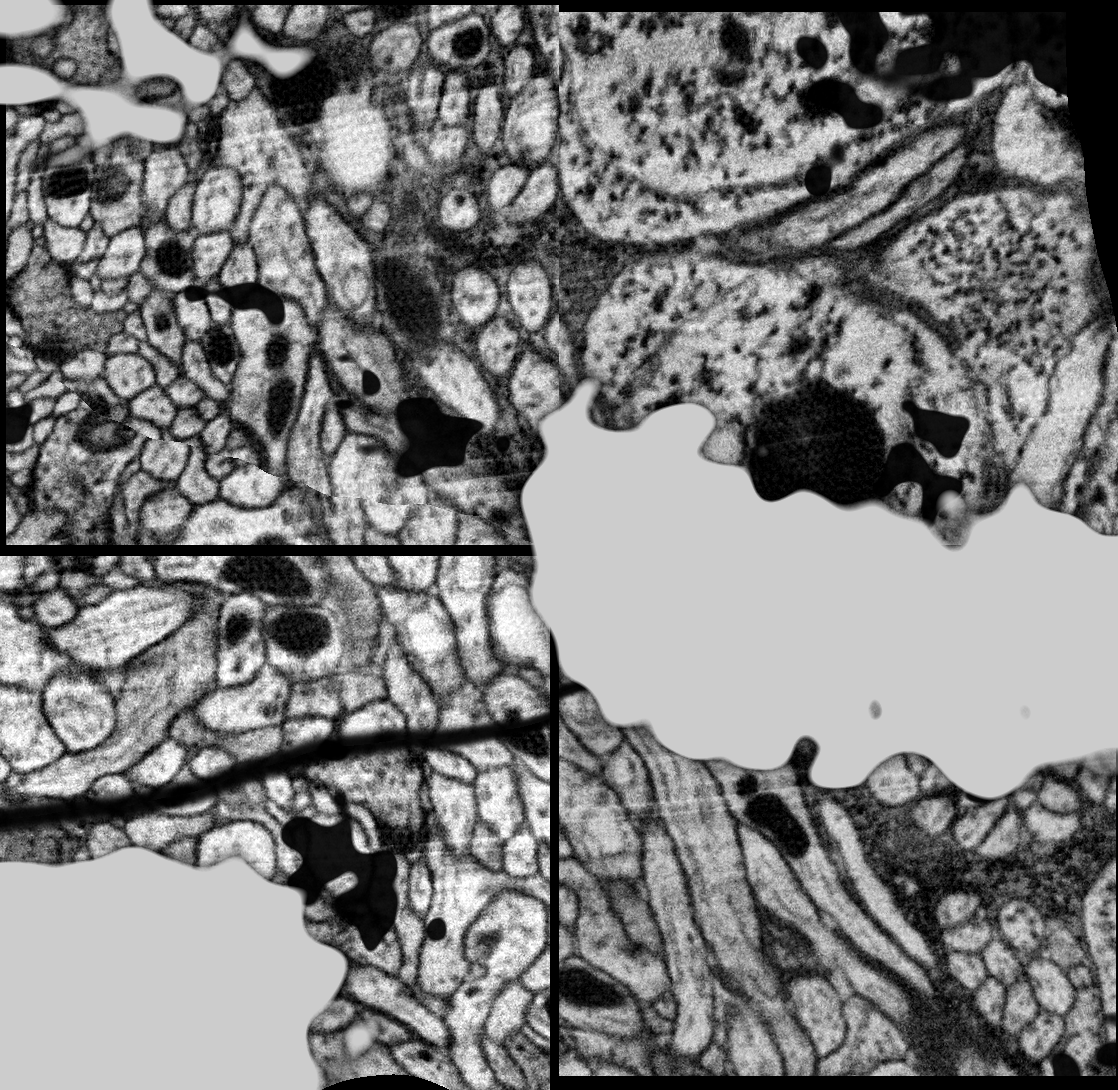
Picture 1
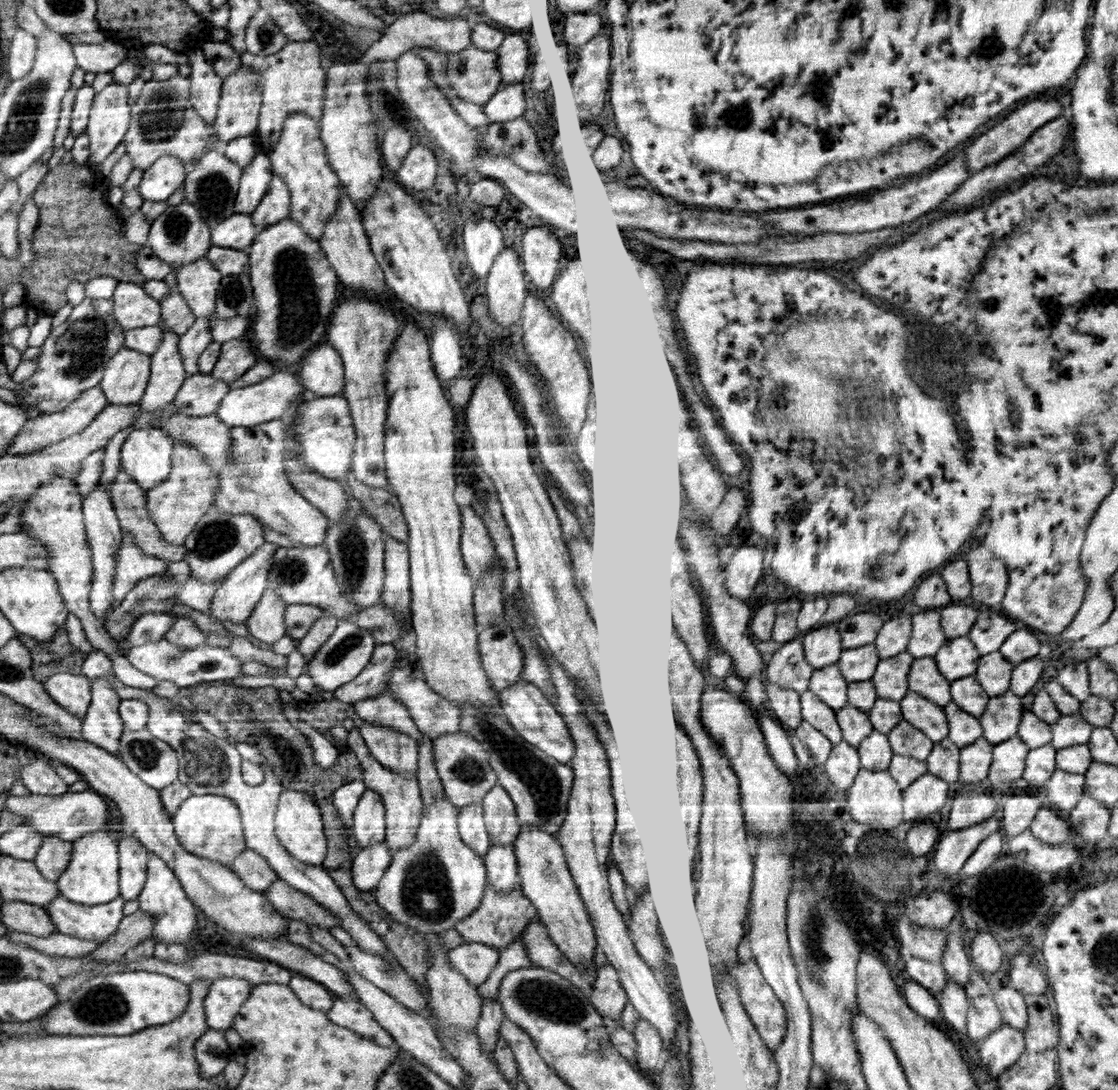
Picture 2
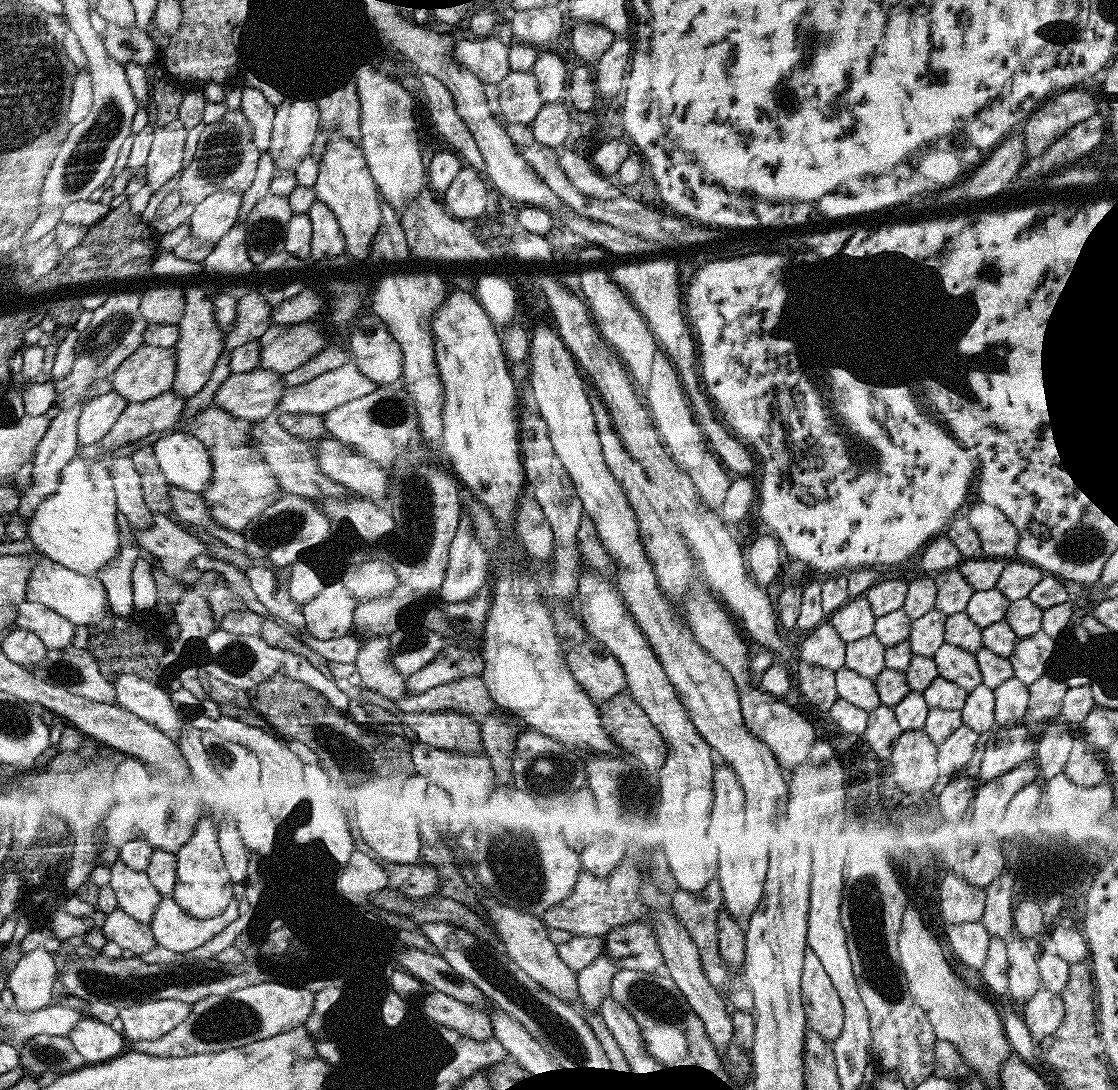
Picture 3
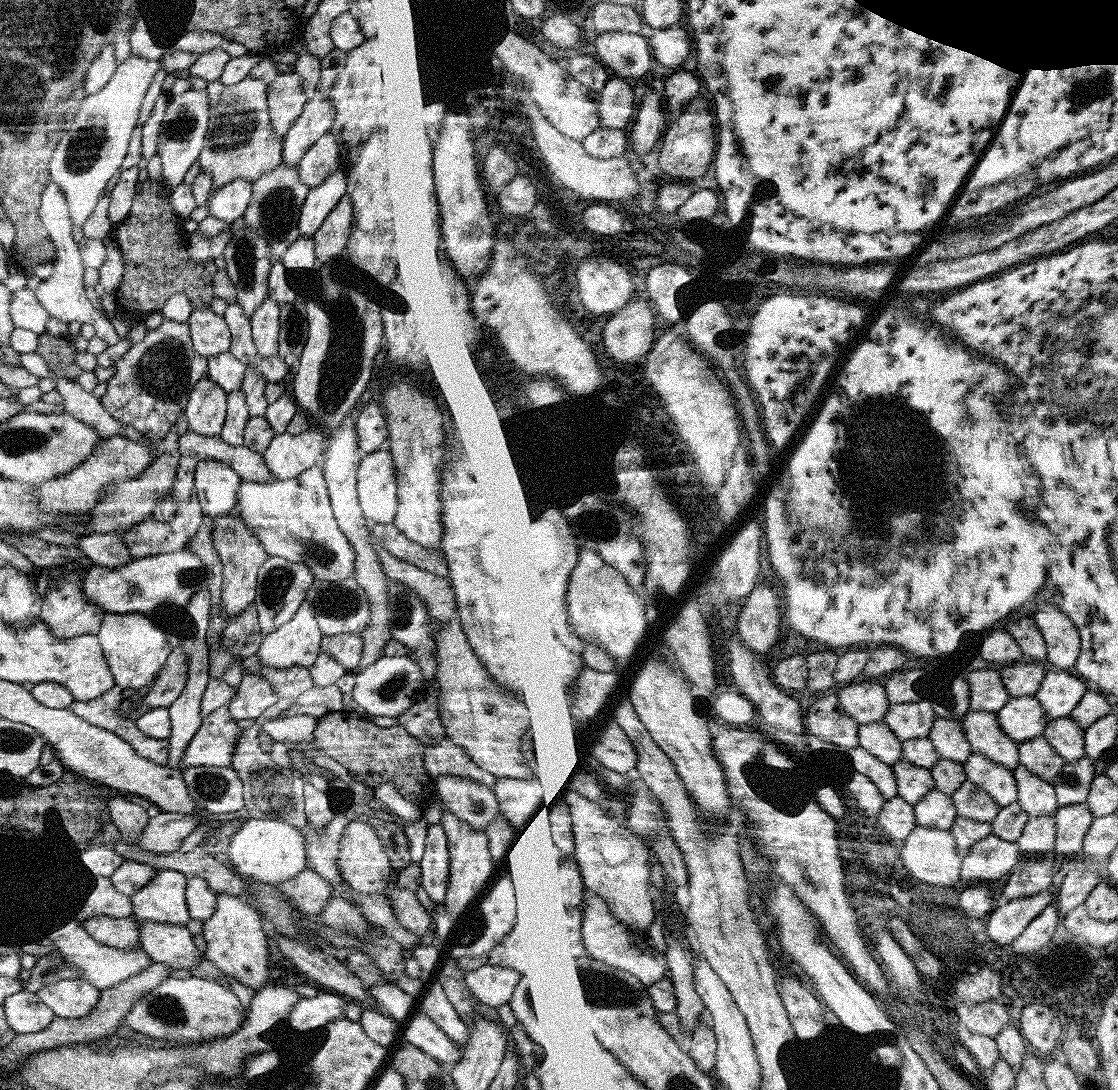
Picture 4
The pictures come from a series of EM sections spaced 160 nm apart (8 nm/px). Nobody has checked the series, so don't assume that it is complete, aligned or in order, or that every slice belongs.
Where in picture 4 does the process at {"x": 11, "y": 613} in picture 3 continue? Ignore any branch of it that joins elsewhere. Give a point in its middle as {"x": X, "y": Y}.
{"x": 67, "y": 612}

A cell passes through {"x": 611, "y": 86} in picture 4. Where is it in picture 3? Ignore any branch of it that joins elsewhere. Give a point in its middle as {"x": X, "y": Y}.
{"x": 550, "y": 71}

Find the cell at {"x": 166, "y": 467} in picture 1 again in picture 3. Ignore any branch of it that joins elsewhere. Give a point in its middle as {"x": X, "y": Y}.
{"x": 145, "y": 376}

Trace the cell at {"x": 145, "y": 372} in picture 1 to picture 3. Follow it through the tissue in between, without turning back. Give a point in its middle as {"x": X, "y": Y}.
{"x": 162, "y": 298}

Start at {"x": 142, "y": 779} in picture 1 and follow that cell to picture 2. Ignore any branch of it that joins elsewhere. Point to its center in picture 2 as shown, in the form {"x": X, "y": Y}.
{"x": 164, "y": 660}

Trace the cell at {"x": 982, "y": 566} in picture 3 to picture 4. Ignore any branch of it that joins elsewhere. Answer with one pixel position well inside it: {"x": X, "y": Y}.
{"x": 1022, "y": 681}

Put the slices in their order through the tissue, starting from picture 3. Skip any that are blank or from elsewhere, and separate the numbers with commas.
3, 2, 4, 1

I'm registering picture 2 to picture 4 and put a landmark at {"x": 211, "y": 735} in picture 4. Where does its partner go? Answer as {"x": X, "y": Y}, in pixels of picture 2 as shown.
{"x": 134, "y": 702}

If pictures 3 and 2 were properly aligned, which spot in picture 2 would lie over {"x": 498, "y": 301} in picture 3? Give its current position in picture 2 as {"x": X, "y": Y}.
{"x": 437, "y": 319}

